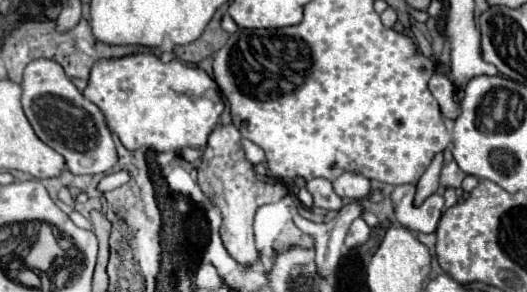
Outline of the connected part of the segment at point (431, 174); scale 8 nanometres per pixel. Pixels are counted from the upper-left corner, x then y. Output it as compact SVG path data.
M437 155L431 165L427 167L427 171L421 175L421 179L417 181L417 193L415 193L415 201L413 205L419 207L429 195L439 191L439 173L443 167L443 155Z

